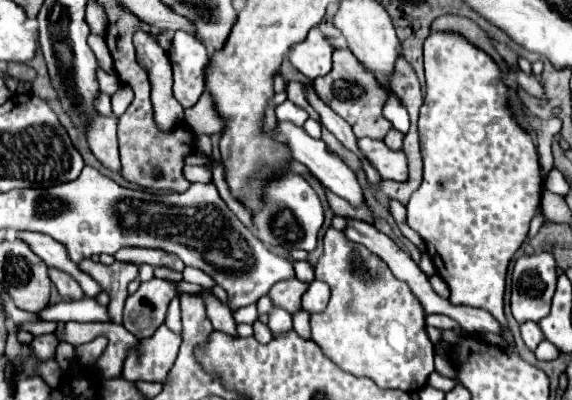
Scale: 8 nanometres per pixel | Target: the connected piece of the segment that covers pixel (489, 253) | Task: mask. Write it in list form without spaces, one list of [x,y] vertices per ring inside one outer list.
[[[430,34],[424,44],[424,68],[426,68],[426,98],[420,108],[420,120],[418,120],[418,134],[420,134],[420,152],[424,160],[424,178],[420,188],[410,196],[408,202],[408,224],[412,230],[416,230],[422,240],[426,242],[426,250],[438,270],[438,274],[444,278],[444,282],[450,288],[450,302],[452,304],[462,304],[462,306],[472,306],[472,308],[482,308],[490,312],[502,326],[506,326],[506,316],[502,310],[502,298],[504,298],[504,278],[506,278],[506,268],[508,262],[512,260],[514,252],[522,246],[530,220],[536,214],[536,208],[540,204],[540,166],[538,166],[538,154],[532,144],[530,134],[526,134],[512,118],[510,108],[508,108],[508,88],[502,82],[502,72],[496,66],[496,62],[484,54],[482,50],[474,48],[468,44],[460,34]]]

